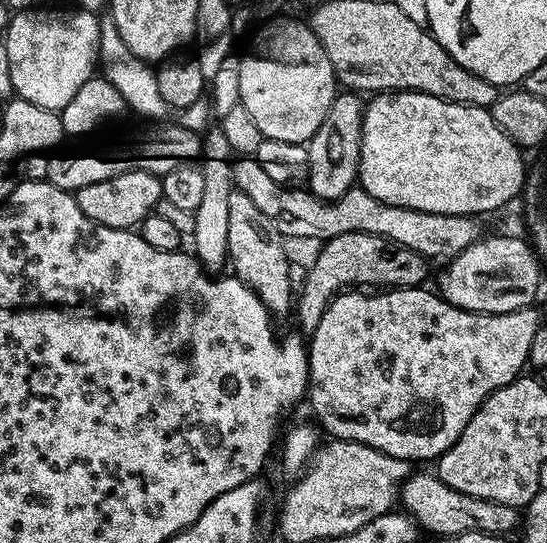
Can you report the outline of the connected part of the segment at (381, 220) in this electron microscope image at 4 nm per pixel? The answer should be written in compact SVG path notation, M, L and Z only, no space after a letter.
M240 157L232 163L232 182L235 190L246 193L250 201L261 211L283 235L285 240L317 239L323 241L342 237L342 233L370 233L374 237L388 239L399 247L410 249L429 261L444 259L451 261L458 257L469 245L481 238L482 231L471 215L447 215L446 213L426 213L409 207L386 205L378 197L370 197L366 189L359 185L352 187L337 199L319 199L303 186L283 187L273 181L255 157Z

